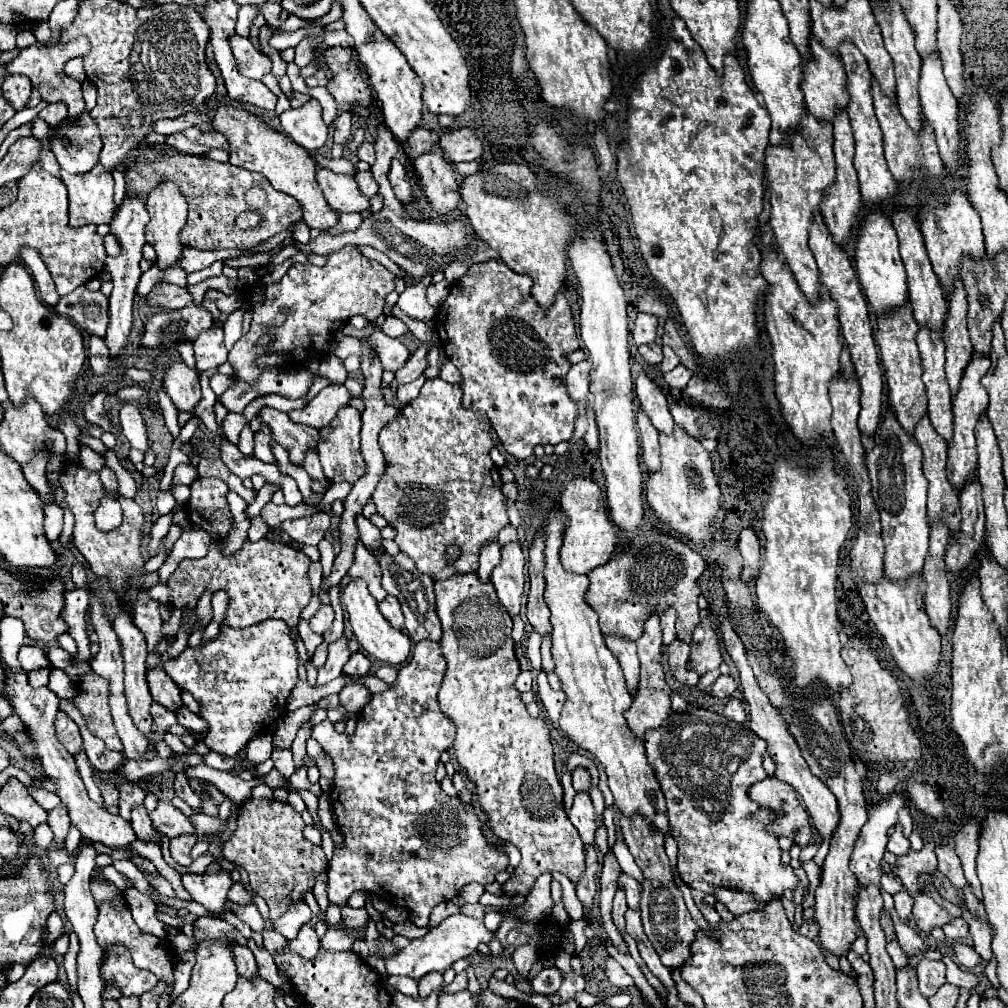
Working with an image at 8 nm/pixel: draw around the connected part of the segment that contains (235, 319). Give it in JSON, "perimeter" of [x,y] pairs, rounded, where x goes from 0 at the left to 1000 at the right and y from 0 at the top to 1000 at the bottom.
{"perimeter":[[[235,308],[227,313],[227,317],[221,323],[223,329],[223,344],[226,349],[231,345],[231,341],[239,335],[239,321],[241,321],[241,308]]]}

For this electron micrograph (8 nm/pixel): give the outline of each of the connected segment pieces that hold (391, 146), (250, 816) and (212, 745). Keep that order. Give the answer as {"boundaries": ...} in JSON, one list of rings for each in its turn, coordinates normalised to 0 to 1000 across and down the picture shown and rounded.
{"boundaries":[[[[380,121],[374,127],[374,135],[372,135],[370,143],[372,143],[374,159],[368,165],[368,171],[370,171],[370,177],[376,181],[376,192],[382,196],[380,208],[368,212],[366,216],[362,216],[358,226],[352,228],[352,230],[342,230],[342,232],[336,232],[334,236],[318,230],[314,236],[307,238],[307,242],[293,240],[293,246],[297,250],[303,250],[303,252],[320,252],[320,254],[324,254],[324,252],[328,252],[328,250],[332,250],[332,248],[336,248],[336,246],[340,246],[344,242],[368,244],[368,246],[374,246],[376,250],[384,252],[410,278],[418,278],[426,270],[428,272],[438,270],[449,258],[451,250],[463,246],[461,222],[455,216],[443,218],[443,220],[414,220],[414,218],[404,216],[404,212],[400,208],[400,202],[396,202],[396,198],[392,196],[390,187],[388,187],[386,179],[384,179],[384,171],[386,171],[390,155],[396,151],[396,143],[390,137],[388,129]]],[[[249,792],[243,798],[239,798],[235,813],[237,813],[237,821],[227,831],[227,835],[223,837],[221,849],[227,855],[235,855],[247,867],[249,881],[267,897],[269,913],[273,913],[273,911],[281,909],[281,905],[285,905],[287,891],[289,893],[299,893],[303,885],[311,883],[314,867],[318,867],[324,861],[324,851],[322,851],[322,847],[316,839],[303,833],[303,829],[301,829],[301,819],[303,819],[301,812],[287,798],[275,796],[275,794],[253,794],[253,792]]],[[[263,615],[241,625],[219,623],[213,635],[203,641],[184,643],[178,653],[164,657],[162,663],[180,685],[188,685],[197,696],[197,710],[207,718],[207,728],[201,734],[205,742],[223,750],[233,750],[253,728],[257,728],[263,720],[267,722],[269,716],[283,708],[283,694],[297,675],[295,657],[297,651],[287,621],[281,615]]]]}

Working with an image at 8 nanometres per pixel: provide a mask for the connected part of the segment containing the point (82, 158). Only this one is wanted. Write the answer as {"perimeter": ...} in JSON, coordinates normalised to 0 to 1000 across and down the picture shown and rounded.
{"perimeter":[[[86,111],[63,119],[47,133],[47,139],[59,165],[68,173],[88,171],[98,161],[102,141],[96,123]]]}

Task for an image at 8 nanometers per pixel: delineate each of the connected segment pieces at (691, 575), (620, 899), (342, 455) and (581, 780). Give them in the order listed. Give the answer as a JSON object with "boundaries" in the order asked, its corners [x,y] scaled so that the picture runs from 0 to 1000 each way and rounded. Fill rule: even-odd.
{"boundaries":[[[[648,520],[632,524],[632,528],[622,536],[620,544],[614,544],[612,550],[600,560],[584,567],[584,587],[582,587],[582,597],[590,607],[594,609],[594,621],[598,629],[618,629],[626,635],[632,635],[638,629],[638,617],[646,611],[646,607],[656,607],[662,603],[670,601],[672,608],[671,627],[672,633],[676,637],[686,637],[686,629],[689,621],[693,619],[693,603],[691,603],[691,593],[695,589],[691,575],[699,565],[699,556],[695,554],[693,548],[684,544],[678,536],[670,534],[664,528],[654,526]]],[[[612,883],[610,893],[608,893],[608,915],[610,915],[612,923],[614,923],[614,927],[618,927],[618,925],[620,925],[620,911],[618,911],[620,903],[622,903],[622,897],[620,897],[618,883]]],[[[340,405],[336,407],[334,415],[320,423],[316,427],[316,454],[318,454],[318,462],[320,462],[320,470],[326,478],[346,478],[352,480],[362,468],[362,456],[358,452],[358,440],[356,440],[356,427],[358,427],[358,411],[352,405]]],[[[572,760],[572,762],[566,766],[566,772],[568,772],[568,782],[570,782],[572,786],[586,782],[586,768],[584,768],[582,762]]]]}

